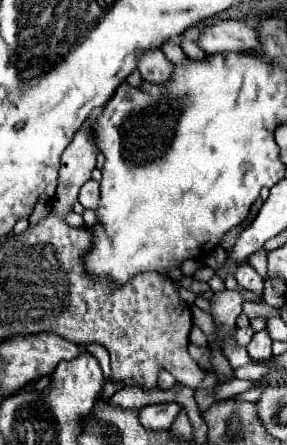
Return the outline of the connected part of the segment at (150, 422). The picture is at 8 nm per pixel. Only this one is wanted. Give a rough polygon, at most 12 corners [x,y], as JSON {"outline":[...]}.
{"outline":[[177,403],[147,405],[139,411],[149,429],[169,429],[179,413]]}

